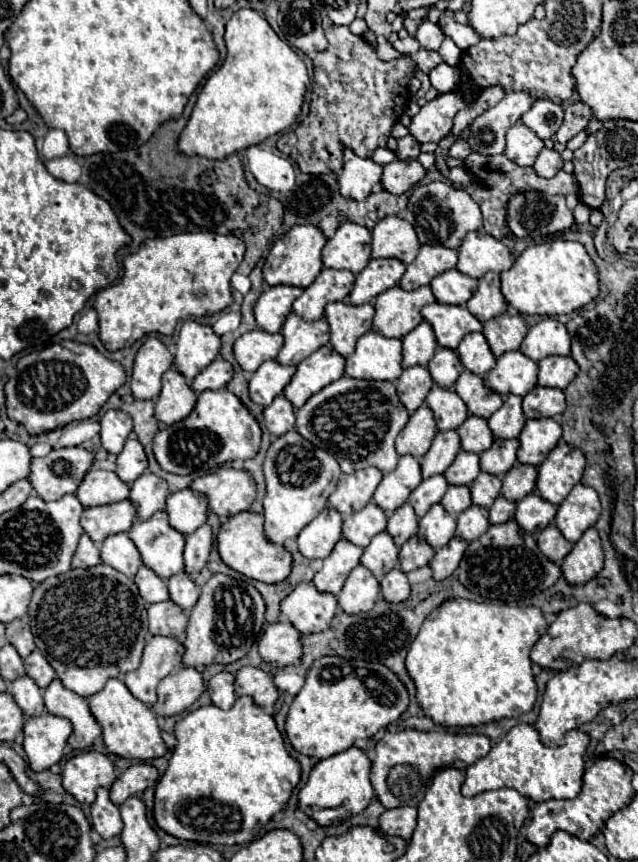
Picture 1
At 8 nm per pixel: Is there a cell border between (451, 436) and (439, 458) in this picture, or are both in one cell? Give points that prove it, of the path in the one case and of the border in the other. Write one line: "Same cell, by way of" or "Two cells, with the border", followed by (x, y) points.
Same cell, by way of (450, 449)

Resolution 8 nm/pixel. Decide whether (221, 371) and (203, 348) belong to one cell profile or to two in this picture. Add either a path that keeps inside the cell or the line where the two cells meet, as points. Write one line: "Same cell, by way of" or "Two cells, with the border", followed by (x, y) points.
Two cells, with the border (190, 383), (201, 370), (204, 370), (219, 356)

